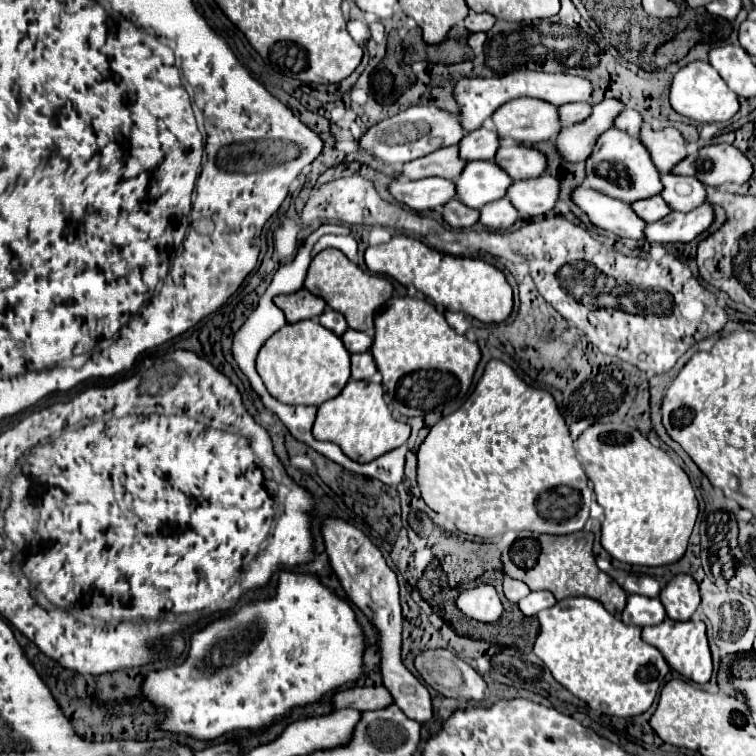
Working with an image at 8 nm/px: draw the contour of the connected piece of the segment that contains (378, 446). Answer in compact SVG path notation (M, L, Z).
M349 381L335 399L329 399L319 407L313 425L315 439L337 443L341 451L357 463L373 461L385 455L387 451L401 447L409 439L409 431L411 431L409 425L399 423L391 417L383 401L381 385L371 381Z

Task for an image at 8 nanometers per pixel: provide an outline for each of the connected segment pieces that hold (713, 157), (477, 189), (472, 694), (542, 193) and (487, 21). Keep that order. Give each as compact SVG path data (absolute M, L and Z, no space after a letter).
M721 143L701 147L695 155L689 155L677 163L671 173L701 179L705 187L719 187L723 183L745 183L751 177L753 167L737 147Z
M469 161L465 171L455 179L457 197L473 209L481 209L483 205L501 199L511 183L513 179L493 161Z
M425 649L415 657L415 671L423 681L445 697L481 701L485 693L483 677L447 649Z
M551 175L515 181L507 191L507 197L513 203L513 207L521 215L529 217L551 211L557 203L557 195L559 195L559 181Z
M469 13L467 19L465 19L465 27L475 33L475 31L489 31L495 23L495 17L489 15L489 13Z

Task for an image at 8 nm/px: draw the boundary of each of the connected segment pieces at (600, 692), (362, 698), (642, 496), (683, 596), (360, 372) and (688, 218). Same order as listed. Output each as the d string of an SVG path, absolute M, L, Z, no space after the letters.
M591 597L561 599L537 613L537 619L541 629L533 651L549 667L555 681L575 697L613 717L635 717L651 707L671 667L659 649L641 639L639 627L625 625Z
M351 687L345 691L337 691L331 695L331 707L333 709L379 709L391 705L393 699L387 693L385 687Z
M597 423L587 427L577 439L577 459L593 481L597 503L605 509L601 545L611 557L647 567L669 565L683 557L699 513L699 501L687 473L663 449L653 447L647 437L637 429L629 429L625 423Z
M675 575L659 599L671 619L689 621L699 607L699 585L691 575Z
M371 353L351 355L351 377L353 379L369 379L375 371L377 371L377 367L375 367Z
M709 203L695 207L689 213L671 211L665 219L645 225L645 241L649 243L689 243L701 235L713 221Z

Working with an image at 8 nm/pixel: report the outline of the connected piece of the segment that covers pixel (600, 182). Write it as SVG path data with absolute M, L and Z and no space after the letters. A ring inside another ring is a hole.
M609 129L597 139L593 153L585 161L585 171L587 171L587 185L591 189L597 189L625 203L653 197L663 189L659 181L659 171L651 163L647 149L641 145L637 137L629 137L625 131L619 129Z

